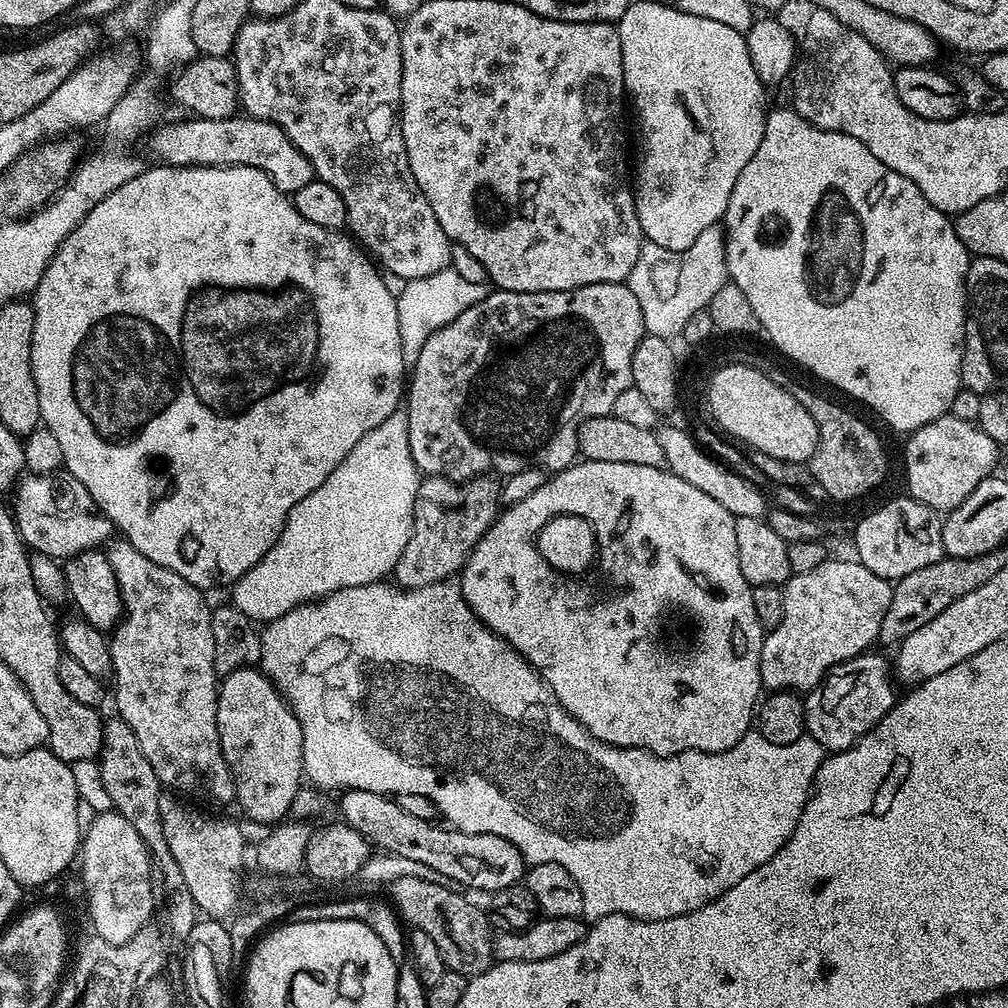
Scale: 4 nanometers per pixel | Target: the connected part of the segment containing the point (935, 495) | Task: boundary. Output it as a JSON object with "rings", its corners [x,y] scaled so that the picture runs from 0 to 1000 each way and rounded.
{"rings":[[[942,411],[932,413],[927,419],[915,423],[904,430],[900,437],[901,441],[897,444],[897,472],[901,475],[900,491],[912,500],[918,500],[930,510],[945,508],[951,500],[958,498],[966,482],[970,482],[970,478],[974,478],[989,467],[988,459],[991,458],[992,448],[994,448],[993,441],[988,440],[986,435],[982,435],[982,431],[973,427],[971,421],[954,419],[954,415],[946,415]]]}

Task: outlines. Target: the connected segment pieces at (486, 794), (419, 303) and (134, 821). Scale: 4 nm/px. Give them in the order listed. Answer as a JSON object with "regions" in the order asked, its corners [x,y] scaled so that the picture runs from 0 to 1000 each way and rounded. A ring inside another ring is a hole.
{"regions":[[[[449,573],[438,577],[431,577],[427,581],[419,581],[418,583],[398,583],[390,581],[388,578],[386,579],[385,577],[374,577],[371,579],[360,579],[359,581],[347,581],[329,588],[328,591],[318,591],[316,595],[309,599],[298,599],[292,605],[280,609],[280,613],[265,616],[258,627],[257,662],[263,671],[267,671],[270,674],[270,678],[273,679],[279,690],[286,695],[287,700],[290,701],[290,707],[294,709],[296,716],[300,720],[302,769],[314,783],[337,782],[336,784],[344,784],[350,782],[351,784],[367,784],[368,786],[379,786],[381,789],[390,792],[395,788],[419,788],[419,792],[427,792],[427,796],[431,796],[434,807],[438,811],[441,810],[445,813],[441,814],[451,824],[461,825],[462,827],[490,827],[494,831],[502,831],[502,835],[506,835],[516,844],[521,858],[524,859],[537,857],[538,855],[554,855],[554,859],[562,859],[562,863],[565,863],[565,867],[569,870],[569,875],[573,875],[573,879],[577,883],[578,908],[587,915],[609,907],[625,909],[629,913],[660,913],[661,911],[673,911],[677,907],[685,907],[688,903],[708,895],[716,887],[720,887],[720,883],[724,883],[724,879],[732,879],[732,875],[736,875],[736,871],[740,871],[740,867],[752,863],[752,859],[764,855],[764,851],[768,851],[768,847],[772,847],[772,843],[776,843],[776,839],[780,839],[784,827],[788,827],[788,823],[792,819],[792,812],[796,812],[796,804],[800,800],[802,791],[806,789],[810,769],[819,749],[816,740],[806,733],[805,730],[800,728],[796,733],[784,740],[768,740],[768,736],[760,736],[760,732],[756,732],[753,725],[743,724],[728,741],[719,746],[678,746],[672,750],[650,750],[648,746],[638,746],[636,742],[610,742],[608,738],[598,738],[596,734],[586,730],[552,695],[548,686],[544,684],[536,669],[525,661],[521,651],[514,649],[514,645],[507,643],[497,631],[490,629],[468,608],[466,601],[460,595],[455,574]]],[[[447,264],[440,266],[435,272],[404,279],[398,286],[401,287],[393,294],[393,307],[395,308],[395,327],[399,335],[399,347],[402,358],[405,359],[412,359],[419,343],[423,343],[423,335],[427,335],[427,331],[450,319],[450,315],[454,315],[458,308],[478,300],[478,296],[482,296],[486,289],[483,281],[475,283],[462,280]]],[[[118,712],[108,713],[103,720],[103,737],[99,740],[97,759],[99,758],[99,774],[111,793],[110,801],[119,806],[137,823],[141,835],[147,840],[153,857],[164,868],[165,894],[167,893],[167,917],[179,924],[180,930],[187,930],[196,912],[196,902],[192,895],[192,887],[188,887],[188,879],[185,879],[185,871],[181,871],[181,859],[173,855],[173,847],[169,847],[169,839],[165,835],[165,827],[161,823],[161,808],[157,804],[161,779],[157,768],[153,768],[153,760],[145,756],[145,748],[141,748],[141,740],[137,740],[137,732],[133,732],[133,724]]]]}

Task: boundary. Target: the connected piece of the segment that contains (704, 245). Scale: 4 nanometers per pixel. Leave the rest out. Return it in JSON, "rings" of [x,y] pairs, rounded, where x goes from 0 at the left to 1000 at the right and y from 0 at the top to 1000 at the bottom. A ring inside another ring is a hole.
{"rings":[[[714,222],[700,224],[700,228],[696,228],[696,232],[688,236],[688,244],[676,250],[661,248],[652,242],[640,240],[635,245],[633,258],[629,260],[629,266],[625,268],[621,281],[629,292],[629,296],[633,296],[637,304],[637,315],[642,332],[655,333],[662,338],[666,338],[667,333],[674,334],[678,330],[682,317],[688,312],[699,309],[708,296],[708,292],[712,292],[712,288],[716,288],[716,284],[723,281],[717,225]]]}

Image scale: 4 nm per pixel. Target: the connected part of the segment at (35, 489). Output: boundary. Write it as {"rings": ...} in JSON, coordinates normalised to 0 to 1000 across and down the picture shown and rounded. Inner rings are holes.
{"rings":[[[28,470],[15,481],[15,488],[16,501],[13,499],[10,507],[16,515],[20,533],[35,549],[53,554],[66,554],[90,544],[99,544],[112,535],[113,523],[110,516],[99,507],[89,486],[85,486],[85,482],[77,478],[77,474],[66,470]]]}

